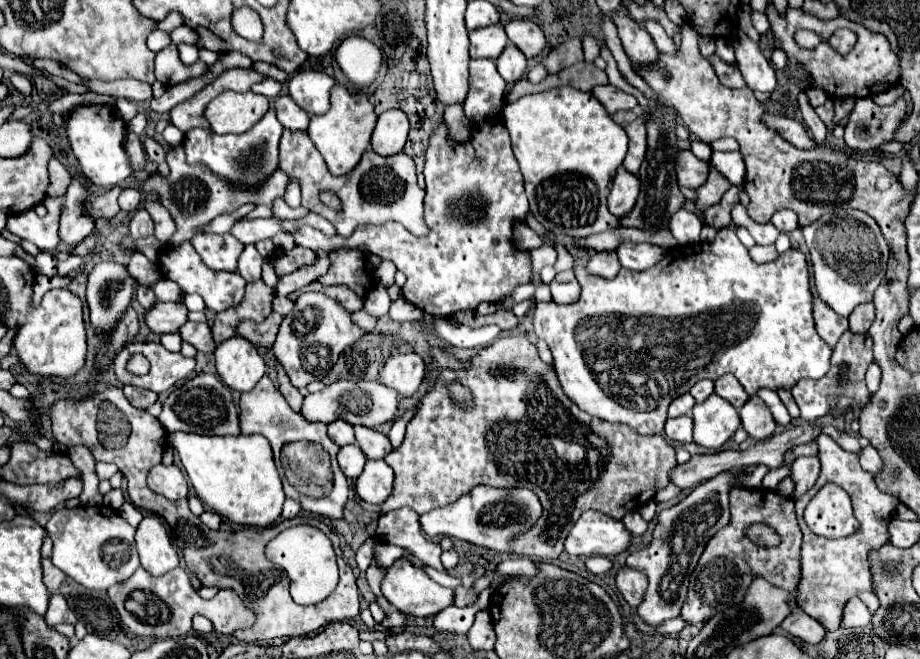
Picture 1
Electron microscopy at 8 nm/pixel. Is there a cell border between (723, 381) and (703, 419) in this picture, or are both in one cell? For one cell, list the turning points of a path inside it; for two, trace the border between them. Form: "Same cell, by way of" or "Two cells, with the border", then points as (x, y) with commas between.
Two cells, with the border (714, 393), (728, 400), (728, 402), (732, 404), (732, 406), (734, 406), (736, 410), (739, 411)

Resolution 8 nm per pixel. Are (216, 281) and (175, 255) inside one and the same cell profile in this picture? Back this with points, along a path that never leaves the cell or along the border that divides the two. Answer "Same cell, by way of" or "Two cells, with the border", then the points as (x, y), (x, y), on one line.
Same cell, by way of (186, 275)

